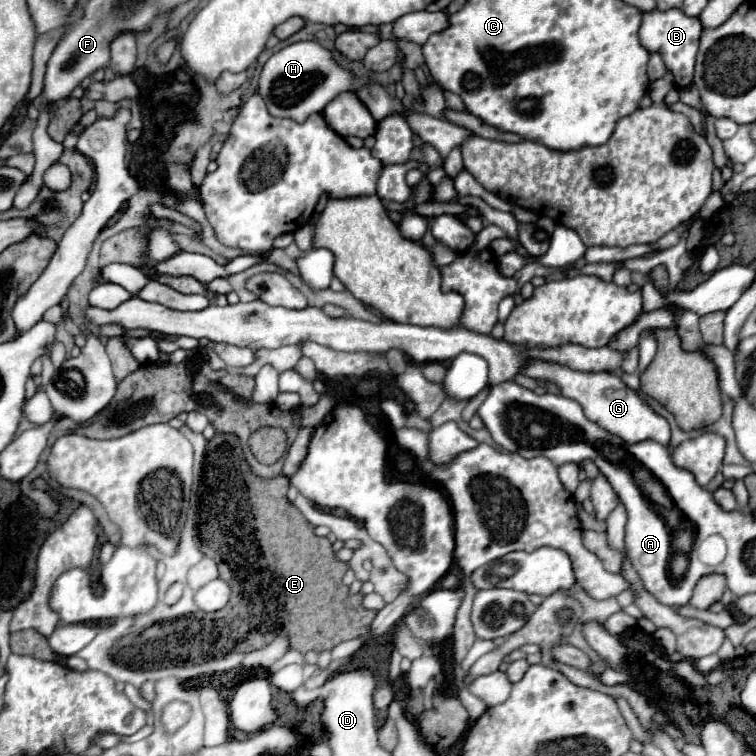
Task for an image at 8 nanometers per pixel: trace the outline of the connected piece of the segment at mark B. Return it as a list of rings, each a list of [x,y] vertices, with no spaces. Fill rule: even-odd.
[[[655,8],[651,12],[643,12],[643,20],[641,20],[641,28],[639,28],[639,40],[649,52],[657,52],[663,58],[667,70],[675,78],[675,86],[681,90],[681,88],[691,86],[691,82],[693,82],[695,54],[699,50],[701,32],[703,32],[703,26],[701,26],[699,18],[685,16],[677,8],[671,8],[671,10],[657,10]]]

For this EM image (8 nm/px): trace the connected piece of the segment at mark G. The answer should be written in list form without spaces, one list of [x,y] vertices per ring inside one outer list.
[[[531,362],[523,370],[523,374],[547,382],[555,382],[561,388],[561,394],[579,402],[583,406],[585,416],[605,428],[607,432],[619,436],[621,440],[635,444],[643,440],[655,440],[663,446],[669,446],[671,440],[671,428],[669,422],[659,416],[635,390],[631,390],[619,376],[613,372],[577,372],[567,366],[559,364],[547,364],[547,362]]]

